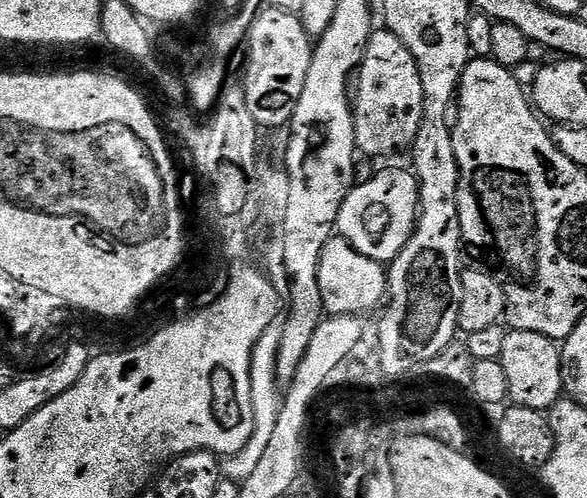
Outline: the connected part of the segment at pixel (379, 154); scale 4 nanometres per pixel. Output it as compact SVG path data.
M386 28L376 29L367 41L365 56L353 78L351 94L351 115L355 121L355 149L360 155L368 154L368 159L387 158L390 154L410 151L417 136L417 128L421 128L421 112L423 111L423 93L421 92L421 72L417 68L417 60L397 40L397 36Z

